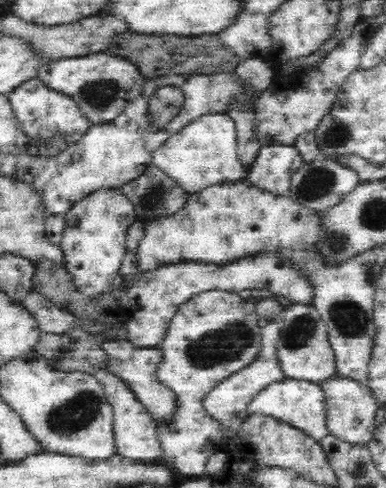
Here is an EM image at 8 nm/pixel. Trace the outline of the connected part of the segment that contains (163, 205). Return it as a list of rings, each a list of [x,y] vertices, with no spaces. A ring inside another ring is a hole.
[[[154,164],[146,166],[146,170],[138,174],[137,178],[127,181],[119,190],[130,201],[134,209],[135,222],[148,228],[158,224],[162,219],[173,217],[190,200],[191,194],[184,190],[178,180],[171,178]]]

